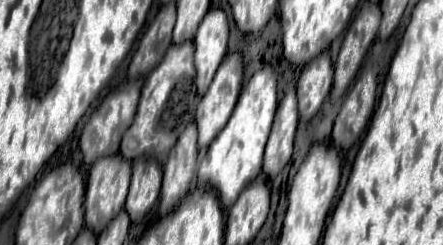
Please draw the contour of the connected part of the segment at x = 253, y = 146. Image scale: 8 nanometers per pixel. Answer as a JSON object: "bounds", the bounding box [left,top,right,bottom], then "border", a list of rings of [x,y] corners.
{"bounds":[199,64,277,208],"border":[[[267,64],[253,74],[253,78],[243,86],[237,106],[225,124],[225,128],[211,142],[205,160],[199,164],[199,182],[209,184],[219,192],[219,200],[229,208],[247,182],[259,176],[263,168],[263,150],[269,138],[271,122],[277,108],[277,76]]]}

